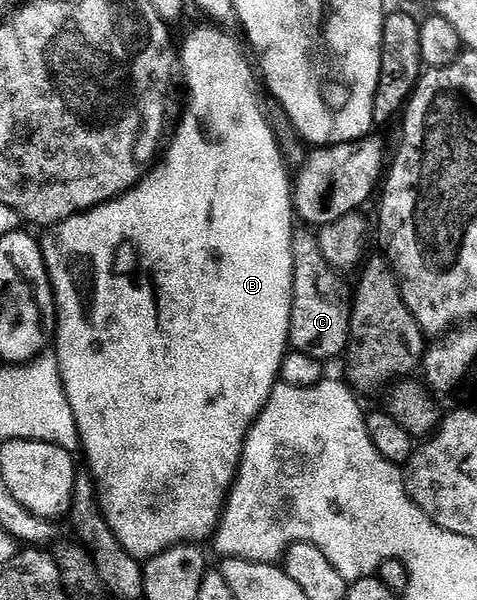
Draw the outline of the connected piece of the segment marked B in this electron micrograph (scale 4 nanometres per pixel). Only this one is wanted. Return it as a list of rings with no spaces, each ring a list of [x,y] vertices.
[[[207,25],[208,27],[196,27],[184,39],[184,44],[178,47],[178,67],[184,71],[184,83],[188,86],[188,108],[184,111],[184,116],[180,119],[180,124],[176,127],[176,136],[167,144],[162,158],[149,170],[148,174],[140,180],[136,186],[131,187],[124,195],[119,195],[109,203],[103,203],[100,207],[95,207],[89,211],[83,211],[81,215],[70,217],[66,221],[57,223],[56,226],[47,228],[45,239],[42,239],[44,248],[44,263],[48,266],[48,276],[52,282],[52,290],[56,293],[56,314],[58,316],[58,326],[54,336],[54,354],[58,365],[60,366],[60,376],[62,385],[66,389],[66,397],[70,401],[70,409],[74,409],[74,421],[78,425],[82,452],[88,458],[86,463],[87,470],[91,471],[92,478],[96,480],[96,485],[100,489],[100,504],[104,510],[106,521],[110,521],[110,529],[118,533],[118,541],[126,545],[126,553],[141,561],[153,559],[158,553],[162,553],[168,547],[176,547],[179,543],[199,544],[200,539],[211,540],[214,532],[220,525],[220,516],[224,513],[224,505],[228,501],[228,495],[232,492],[232,484],[236,482],[236,473],[240,470],[240,458],[244,452],[244,442],[248,440],[248,430],[256,424],[256,419],[262,413],[262,409],[268,403],[272,391],[275,389],[280,377],[280,366],[285,355],[290,350],[288,334],[290,333],[290,313],[292,312],[292,282],[294,281],[294,257],[292,256],[292,233],[294,230],[294,208],[292,205],[292,189],[294,186],[293,176],[288,175],[288,167],[284,164],[286,159],[285,152],[281,151],[280,143],[276,139],[276,133],[272,129],[269,112],[260,108],[260,95],[256,92],[256,83],[258,87],[258,75],[248,64],[248,59],[244,56],[245,48],[236,44],[236,39],[227,30],[221,29],[216,25]]]

